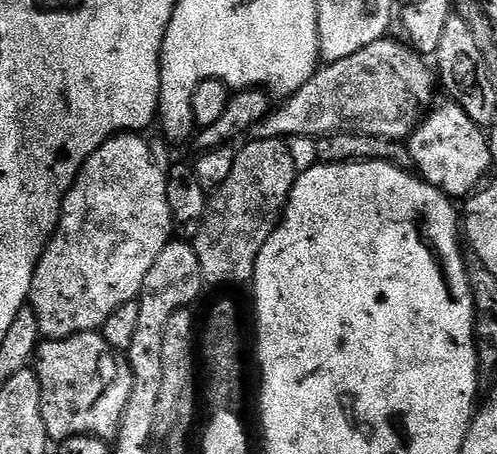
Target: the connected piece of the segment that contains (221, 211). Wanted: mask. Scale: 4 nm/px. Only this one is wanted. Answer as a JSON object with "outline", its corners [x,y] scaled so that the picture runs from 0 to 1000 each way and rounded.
{"outline":[[[515,306],[477,326],[475,363],[443,416],[421,423],[414,474],[386,529],[406,612],[423,623],[495,623],[511,612],[523,551],[551,509],[600,388],[573,308]]]}

